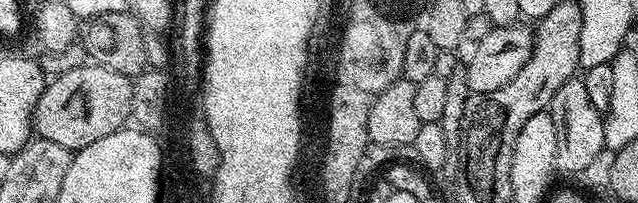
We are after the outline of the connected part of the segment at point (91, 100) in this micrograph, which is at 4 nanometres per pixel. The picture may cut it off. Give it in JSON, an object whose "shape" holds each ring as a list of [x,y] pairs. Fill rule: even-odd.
{"shape":[[[84,63],[61,73],[46,84],[43,95],[39,95],[39,103],[33,112],[34,134],[49,139],[60,146],[76,151],[83,147],[91,147],[91,143],[99,143],[107,135],[119,131],[130,120],[133,107],[133,81],[126,74],[117,73],[111,67],[96,63]]]}

